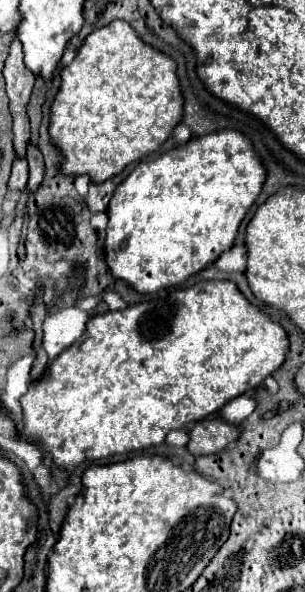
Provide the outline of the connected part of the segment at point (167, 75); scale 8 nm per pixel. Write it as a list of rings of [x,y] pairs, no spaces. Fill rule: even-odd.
[[[115,20],[105,28],[89,34],[79,48],[73,62],[61,72],[61,90],[51,106],[51,140],[65,154],[63,174],[89,174],[91,182],[105,182],[107,178],[123,172],[131,162],[161,148],[171,136],[173,128],[181,122],[183,94],[177,78],[177,64],[163,52],[145,44],[141,36],[125,20]]]

